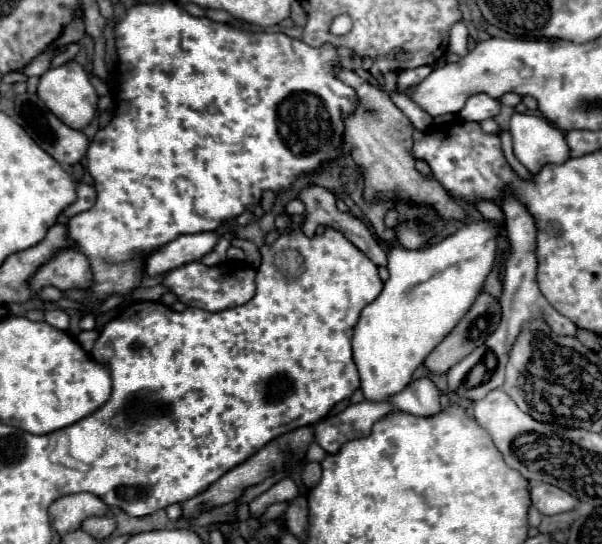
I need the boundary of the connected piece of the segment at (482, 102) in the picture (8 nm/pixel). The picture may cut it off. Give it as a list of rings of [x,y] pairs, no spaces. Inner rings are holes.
[[[473,94],[465,108],[459,112],[459,118],[461,120],[467,120],[467,122],[481,122],[485,118],[495,118],[501,110],[501,104],[499,100],[487,96],[487,94]]]

